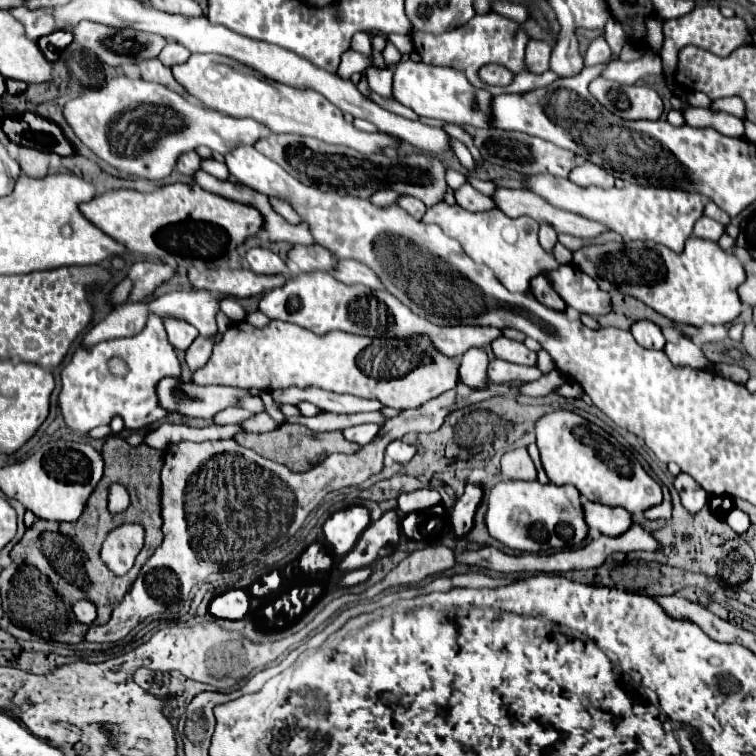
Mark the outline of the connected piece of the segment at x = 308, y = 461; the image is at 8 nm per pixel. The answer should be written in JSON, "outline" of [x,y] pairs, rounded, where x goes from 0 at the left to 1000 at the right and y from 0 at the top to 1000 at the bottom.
{"outline":[[[377,560],[374,565],[358,570],[358,573],[321,573],[313,575],[311,583],[316,583],[321,591],[335,594],[337,599],[343,599],[351,607],[366,610],[372,615],[380,615],[385,623],[403,623],[406,618],[419,615],[422,610],[427,610],[433,602],[438,599],[470,599],[472,594],[478,594],[478,589],[472,586],[462,586],[451,570],[440,570],[440,573],[414,573],[411,567],[406,567],[403,562],[393,562],[393,560]]]}

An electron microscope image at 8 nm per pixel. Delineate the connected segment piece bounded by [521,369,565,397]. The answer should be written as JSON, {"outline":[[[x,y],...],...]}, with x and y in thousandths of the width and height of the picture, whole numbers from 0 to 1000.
{"outline":[[[731,488],[729,493],[718,496],[716,501],[697,507],[689,512],[692,522],[702,522],[702,525],[713,525],[713,522],[726,522],[731,520],[737,512],[742,512],[747,507],[747,499],[742,499],[742,493],[737,488]]]}

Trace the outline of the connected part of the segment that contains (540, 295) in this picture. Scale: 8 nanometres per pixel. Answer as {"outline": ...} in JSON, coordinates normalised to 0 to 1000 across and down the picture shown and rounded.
{"outline":[[[721,361],[710,364],[705,372],[702,372],[702,388],[708,390],[710,398],[716,398],[718,403],[729,406],[729,409],[737,409],[737,411],[745,411],[747,409],[747,401],[742,398],[742,393],[737,390],[737,385],[731,382],[729,372],[724,369]]]}

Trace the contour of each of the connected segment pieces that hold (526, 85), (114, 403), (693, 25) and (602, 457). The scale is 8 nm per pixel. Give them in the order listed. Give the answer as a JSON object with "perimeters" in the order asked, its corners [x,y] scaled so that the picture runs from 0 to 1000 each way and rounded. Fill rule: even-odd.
{"perimeters":[[[[655,15],[642,17],[642,20],[628,20],[615,33],[610,33],[604,38],[597,38],[597,41],[589,41],[589,44],[581,44],[581,46],[560,44],[560,41],[552,41],[549,44],[546,41],[544,49],[546,49],[549,67],[560,75],[562,83],[599,89],[604,94],[612,94],[615,102],[620,107],[626,107],[626,112],[631,118],[642,118],[649,126],[663,126],[663,123],[697,123],[697,120],[705,120],[710,115],[721,115],[721,112],[726,112],[726,110],[731,110],[737,104],[734,97],[724,97],[724,102],[721,102],[721,99],[708,99],[708,97],[702,97],[694,89],[694,62],[697,62],[697,57],[700,57],[702,49],[694,44],[694,38],[689,36],[689,30],[684,30],[684,28],[673,25],[673,22],[665,22],[665,20],[655,17]],[[642,83],[663,83],[663,86],[668,86],[671,91],[676,91],[681,97],[681,107],[676,112],[671,112],[671,115],[649,115],[649,112],[642,112],[631,102],[631,94]]],[[[197,417],[197,425],[187,440],[176,446],[136,451],[123,459],[104,459],[97,467],[94,480],[81,493],[81,549],[89,565],[107,573],[118,573],[131,562],[144,562],[149,552],[160,552],[165,567],[181,570],[221,549],[221,544],[210,536],[205,517],[216,499],[239,499],[239,480],[231,470],[231,462],[221,451],[216,425],[208,417]],[[152,471],[163,472],[171,483],[171,493],[165,499],[152,499],[142,488],[142,478]]],[[[919,9],[914,17],[903,20],[901,25],[888,25],[880,28],[880,57],[874,65],[874,78],[877,78],[877,97],[880,102],[890,102],[896,91],[896,70],[906,60],[922,60],[933,67],[940,67],[951,75],[962,75],[967,67],[972,67],[978,60],[993,57],[993,44],[985,36],[985,28],[980,22],[956,22],[948,9]]],[[[731,544],[708,562],[721,626],[734,642],[758,642],[776,661],[851,679],[877,663],[874,644],[856,628],[840,602],[811,575],[755,544]]]]}

